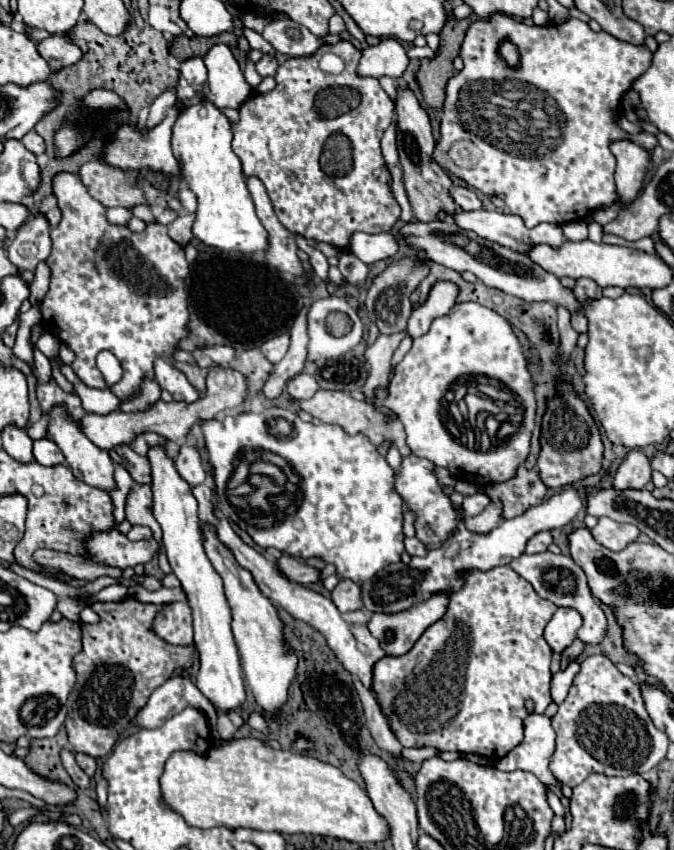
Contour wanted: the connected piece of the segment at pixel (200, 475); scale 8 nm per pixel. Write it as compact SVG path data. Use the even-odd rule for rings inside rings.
M186 436L186 442L182 444L182 450L176 458L176 470L178 474L190 484L190 486L198 486L202 482L206 482L206 470L198 452L198 442L192 436Z

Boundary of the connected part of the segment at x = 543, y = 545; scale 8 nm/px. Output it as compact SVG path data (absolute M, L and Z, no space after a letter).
M538 532L534 538L528 540L528 544L526 544L526 554L546 552L546 548L548 548L550 542L552 542L552 534L550 534L550 532Z

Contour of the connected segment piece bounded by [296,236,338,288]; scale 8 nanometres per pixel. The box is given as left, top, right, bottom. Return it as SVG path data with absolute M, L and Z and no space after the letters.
M296 236L296 242L298 242L298 248L300 248L300 250L304 250L304 252L310 256L310 264L312 264L314 272L318 274L318 278L320 278L322 282L332 284L334 288L338 288L334 282L330 282L330 280L328 280L328 268L330 268L330 264L328 264L326 256L324 256L322 252L314 250L314 248L308 244L308 240L306 240L306 238L302 238L302 236Z

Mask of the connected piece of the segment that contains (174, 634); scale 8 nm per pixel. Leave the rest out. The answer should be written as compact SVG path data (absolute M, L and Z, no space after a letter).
M186 602L166 604L154 618L152 630L168 644L192 644L192 620L190 606Z

